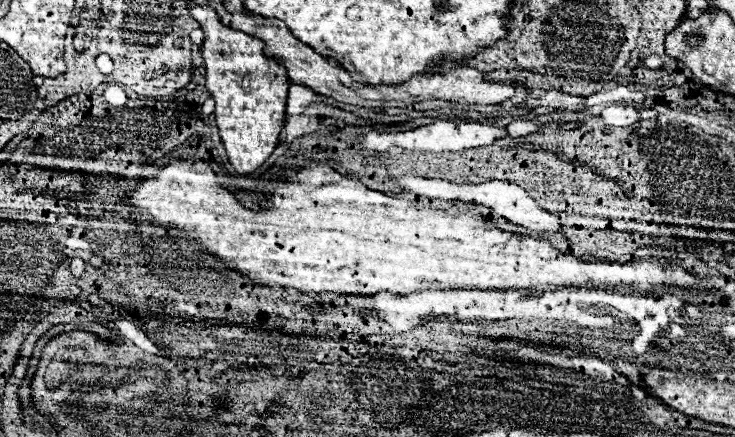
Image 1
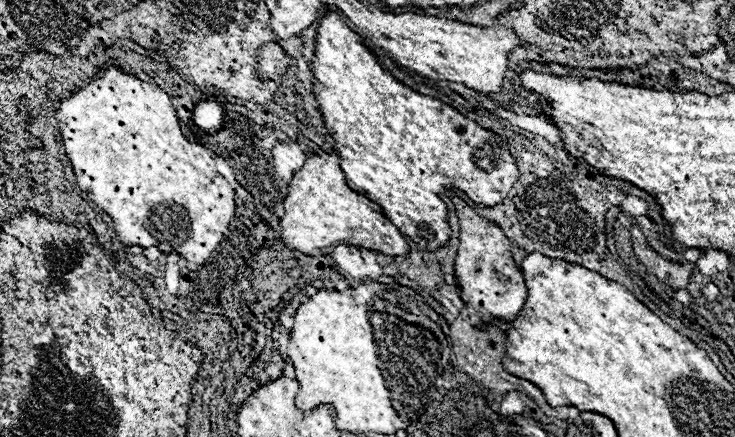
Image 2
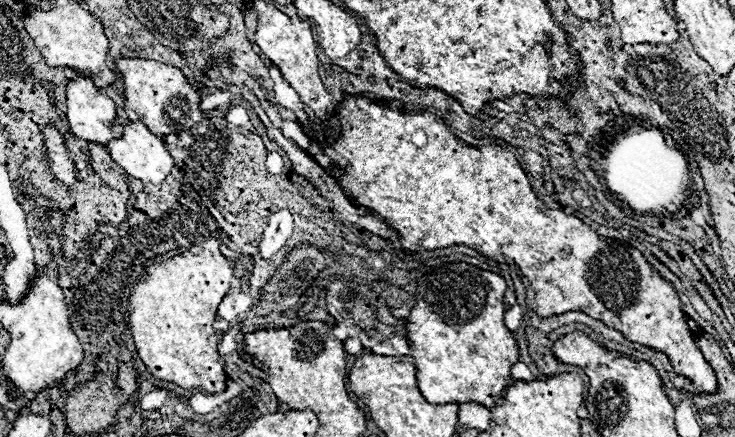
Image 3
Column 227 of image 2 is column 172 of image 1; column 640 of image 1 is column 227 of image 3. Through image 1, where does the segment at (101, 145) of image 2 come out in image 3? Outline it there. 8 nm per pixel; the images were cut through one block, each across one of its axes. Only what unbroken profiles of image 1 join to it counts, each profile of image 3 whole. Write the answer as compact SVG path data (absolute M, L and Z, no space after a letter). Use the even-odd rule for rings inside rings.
M204 240L200 246L188 248L184 254L168 258L160 264L146 268L146 276L138 280L130 294L130 330L136 342L138 356L146 364L148 372L164 382L172 382L184 390L206 390L210 394L226 390L226 370L222 358L218 356L218 336L214 330L214 320L218 314L218 304L228 294L232 282L232 264L220 252L218 240Z

